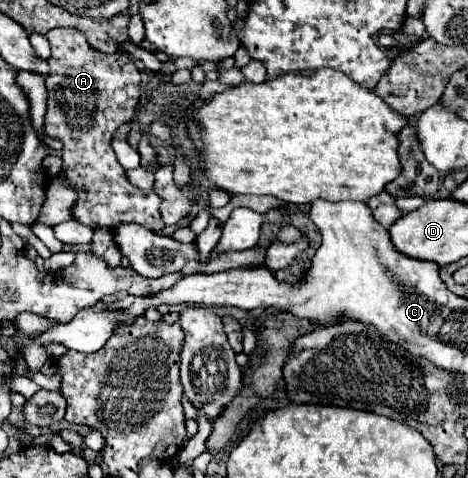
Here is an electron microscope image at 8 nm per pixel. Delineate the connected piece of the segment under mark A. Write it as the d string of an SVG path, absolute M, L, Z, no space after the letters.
M77 27L51 29L47 39L53 43L53 55L49 59L51 75L45 81L49 91L45 133L63 143L63 171L59 177L77 185L79 201L73 207L75 219L91 229L137 223L159 233L165 229L159 215L161 199L153 191L141 193L141 189L127 181L125 169L111 147L115 131L123 123L131 123L141 97L141 73L135 61L125 53L105 55L91 49Z

